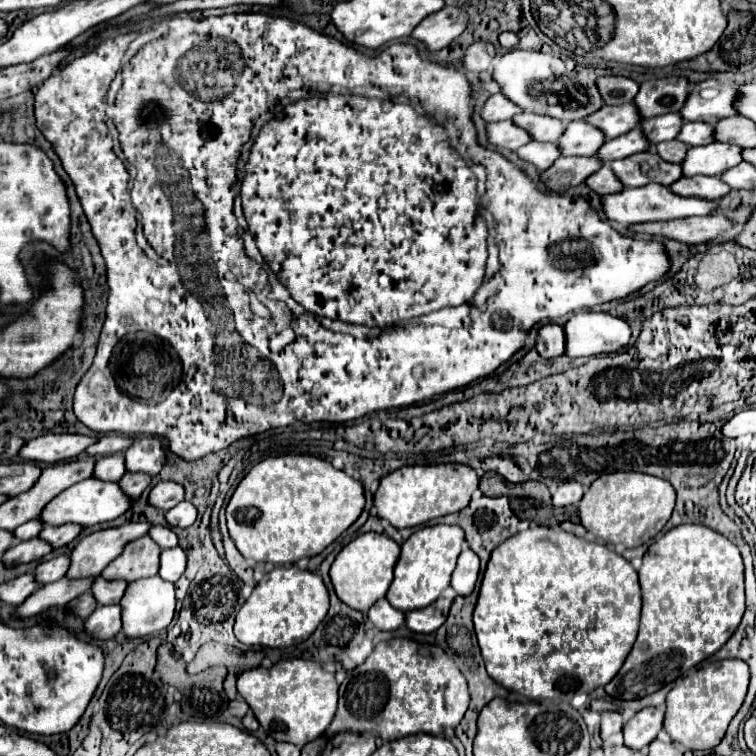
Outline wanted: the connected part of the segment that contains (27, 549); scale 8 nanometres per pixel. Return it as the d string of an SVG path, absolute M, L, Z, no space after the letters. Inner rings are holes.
M33 538L33 540L25 540L25 542L15 542L5 554L3 554L3 562L7 566L19 566L23 562L35 562L41 560L43 556L47 556L53 550L51 544Z

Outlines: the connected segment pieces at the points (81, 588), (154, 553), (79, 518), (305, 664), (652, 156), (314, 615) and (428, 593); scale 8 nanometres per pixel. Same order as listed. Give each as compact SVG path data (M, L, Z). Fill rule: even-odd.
M63 576L61 580L57 580L53 584L45 584L37 592L33 592L33 596L29 596L17 608L17 614L21 618L29 618L29 616L37 616L37 614L45 612L51 606L69 604L71 600L75 600L83 592L91 590L93 582L95 580L69 580L67 576Z
M143 536L125 546L125 552L103 570L103 578L127 580L127 582L149 578L157 574L159 560L161 560L161 548L157 548L157 544L149 540L149 536Z
M89 478L81 484L75 484L73 488L67 488L65 492L61 492L59 496L53 498L53 502L49 502L45 506L45 510L41 512L41 520L45 524L67 524L67 522L75 522L81 526L93 526L93 524L101 524L101 522L109 522L119 518L123 512L127 512L133 504L131 496L125 496L125 492L121 492L121 486L117 482L105 482L105 480L97 480L97 478Z
M266 657L258 667L239 676L237 690L255 712L259 724L277 742L289 742L299 748L325 732L337 712L339 700L335 674L327 672L321 662L301 658L272 663Z
M655 150L639 152L625 160L613 160L611 168L617 174L617 178L625 184L625 188L639 188L653 182L671 186L683 176L679 164L661 160L661 156L657 156Z
M295 564L293 566L277 566L269 574L263 576L263 580L253 588L253 594L243 604L243 608L237 614L235 620L235 636L239 642L249 646L269 646L269 648L287 648L293 644L299 644L307 640L317 624L325 618L325 612L329 610L329 592L323 584L323 578L319 574L313 574L309 570L301 570Z
M435 524L419 528L415 534L411 534L409 540L401 546L401 556L395 566L395 578L387 592L389 604L401 612L413 610L409 606L425 608L433 604L441 596L441 592L449 586L463 544L465 544L465 532L461 526Z

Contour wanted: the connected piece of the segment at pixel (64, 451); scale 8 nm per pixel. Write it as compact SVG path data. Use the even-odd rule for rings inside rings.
M43 434L35 440L29 440L19 456L35 462L61 462L67 458L75 458L83 454L97 438L83 436L83 434Z

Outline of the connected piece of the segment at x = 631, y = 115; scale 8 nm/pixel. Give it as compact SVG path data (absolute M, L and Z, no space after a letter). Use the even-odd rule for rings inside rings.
M621 104L621 106L603 106L595 114L587 116L587 122L601 128L605 138L621 136L629 132L629 128L635 128L641 124L641 116L637 116L637 108L633 104Z

